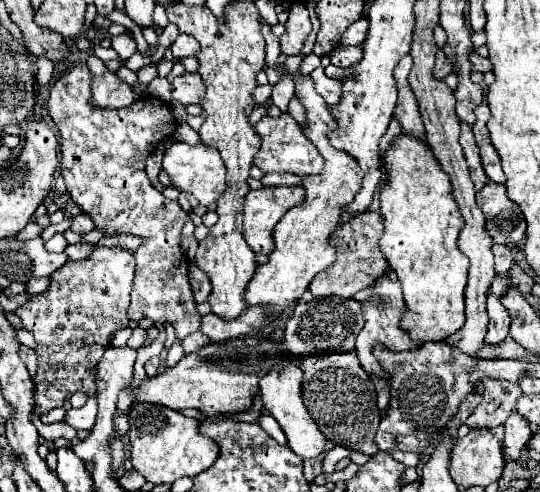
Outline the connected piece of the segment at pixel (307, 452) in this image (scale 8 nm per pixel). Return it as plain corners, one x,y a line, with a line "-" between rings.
282,357
286,361
286,365
282,369
272,369
268,371
262,379
260,379
260,395
262,395
262,403
266,407
266,411
280,423
282,431
288,437
290,449
300,455
302,459
314,459
324,451
324,435
320,433
318,425
312,421
308,409
304,409
304,401
302,401
302,377
304,373
292,365
290,357

